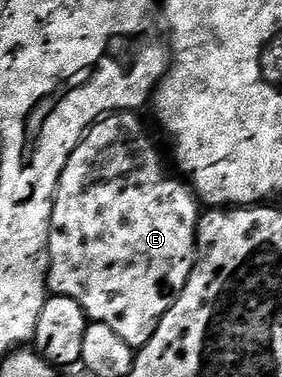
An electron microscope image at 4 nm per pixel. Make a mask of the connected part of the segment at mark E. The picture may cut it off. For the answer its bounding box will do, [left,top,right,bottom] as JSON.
[48,111,202,351]

